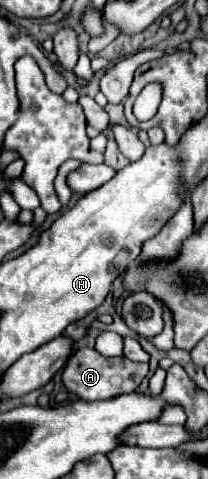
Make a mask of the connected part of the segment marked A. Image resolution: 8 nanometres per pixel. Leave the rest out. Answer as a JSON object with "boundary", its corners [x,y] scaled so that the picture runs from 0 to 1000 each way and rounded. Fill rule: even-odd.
{"boundary":[[[380,727],[303,768],[303,802],[332,818],[370,823],[389,835],[428,835],[428,839],[514,835],[514,831],[659,814],[678,793],[707,785],[707,772],[716,772],[707,756],[668,760],[601,743],[514,747],[514,743],[486,743],[457,727]]]}

